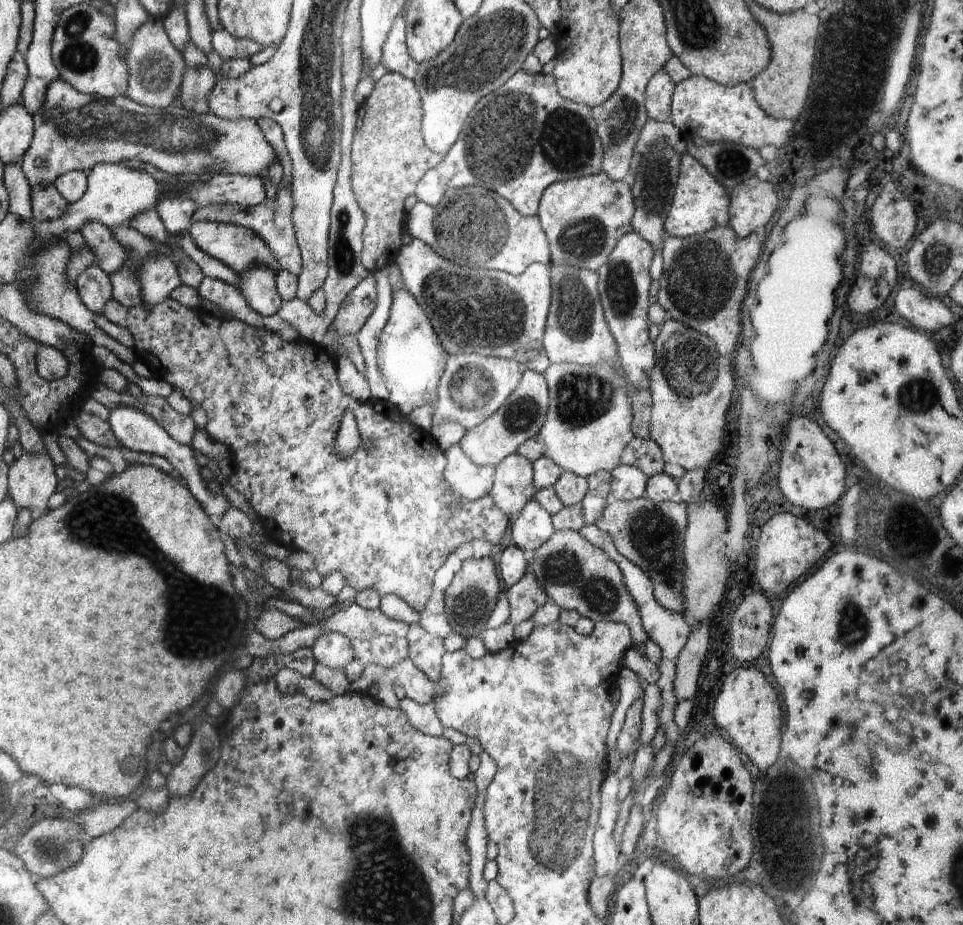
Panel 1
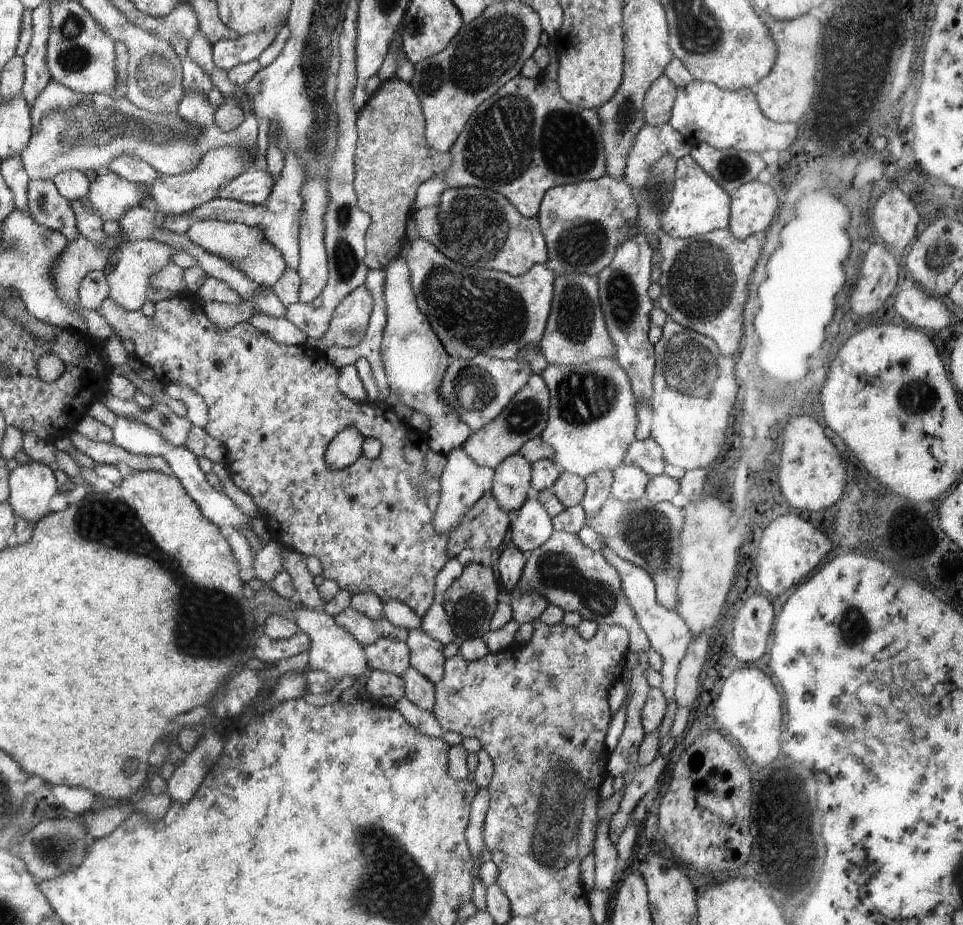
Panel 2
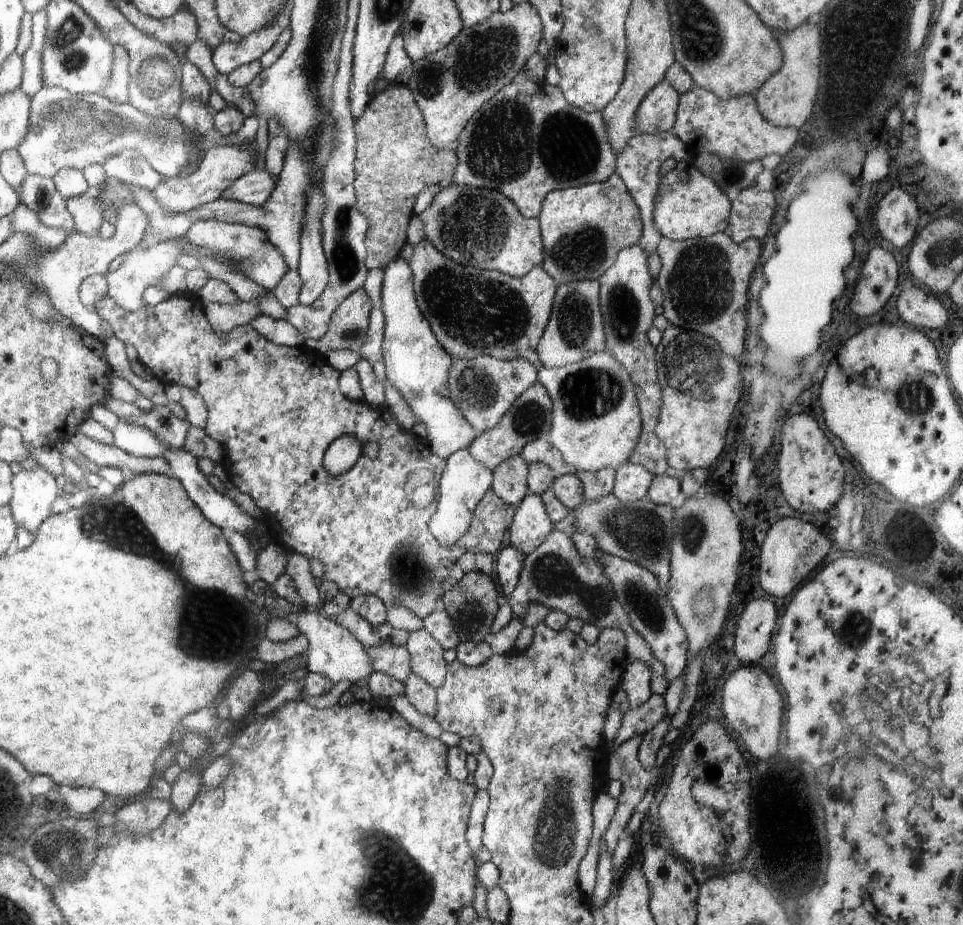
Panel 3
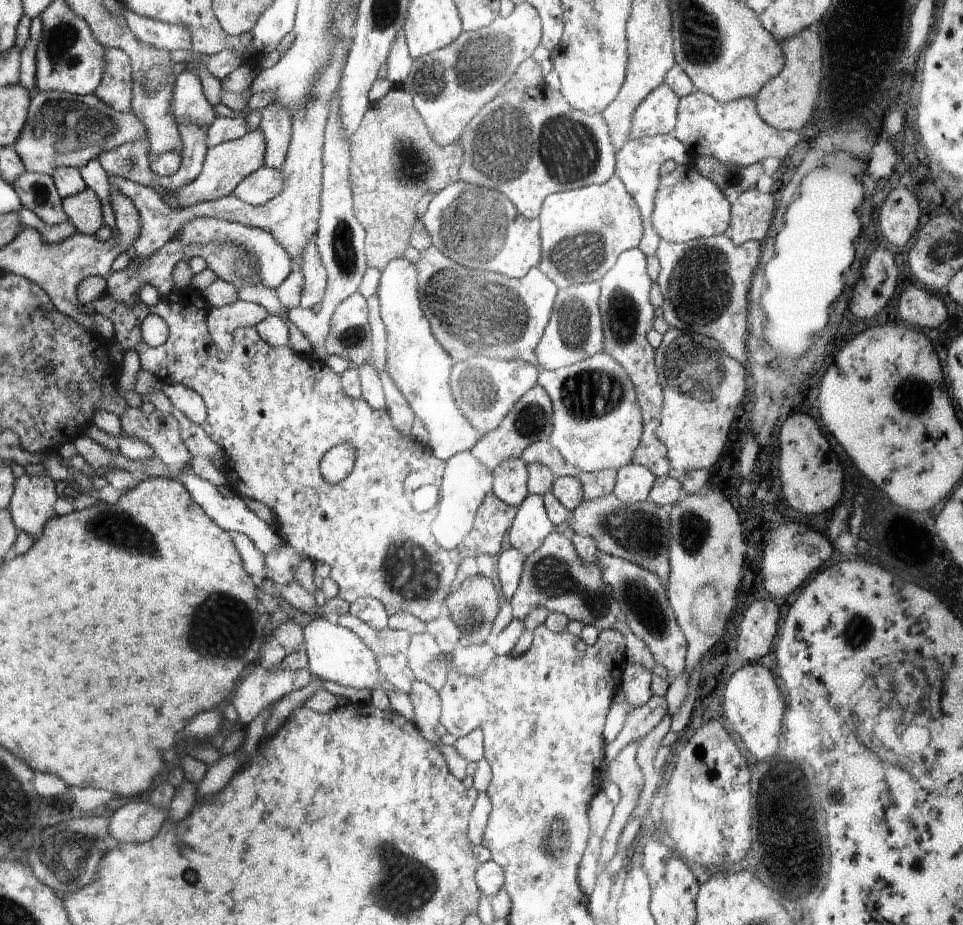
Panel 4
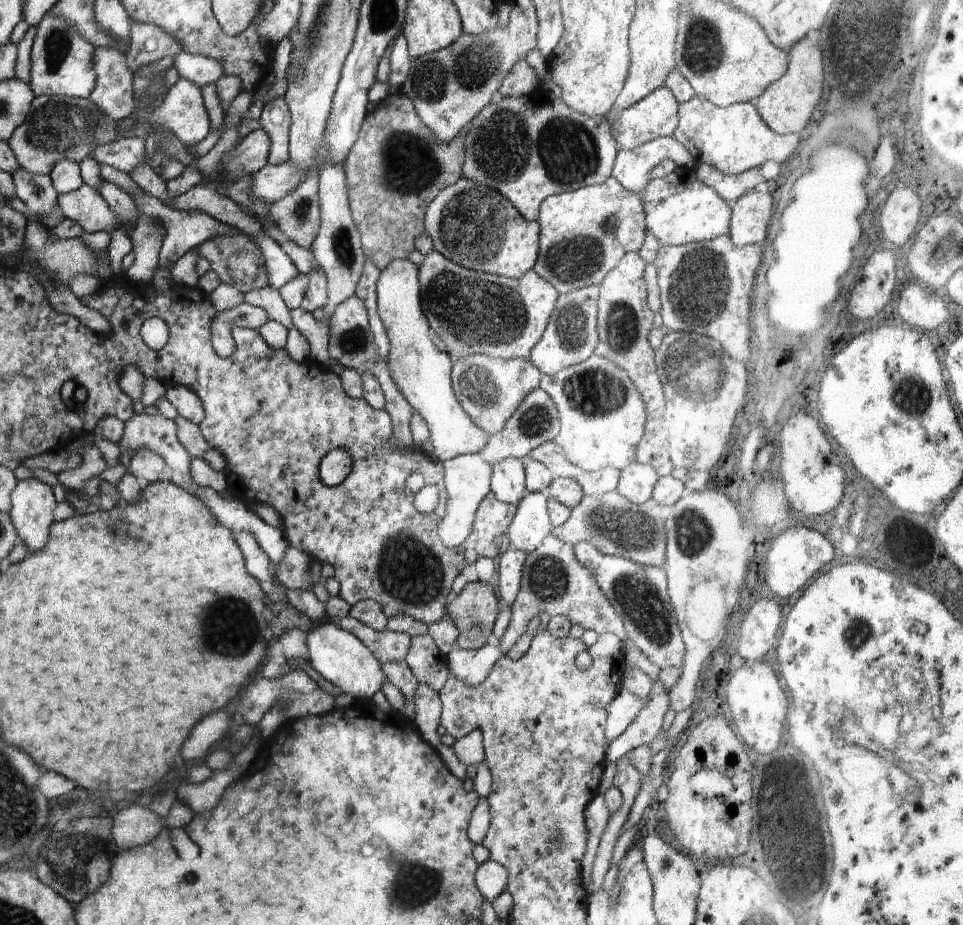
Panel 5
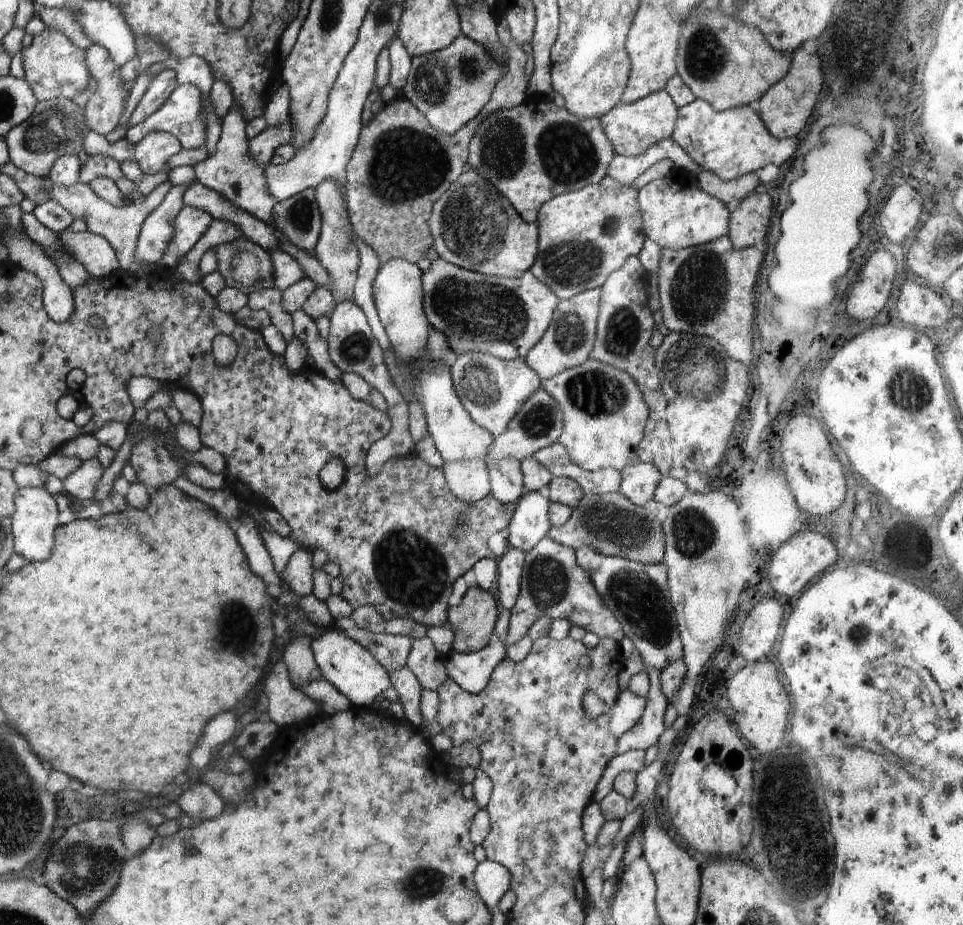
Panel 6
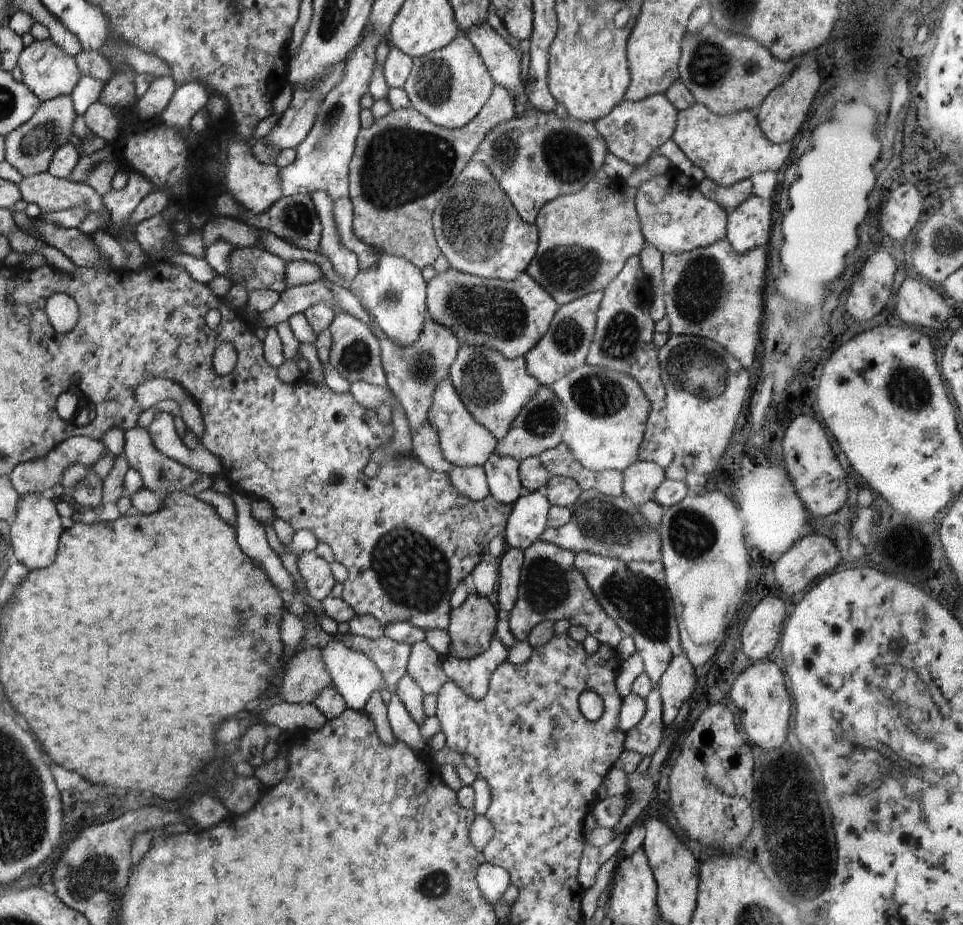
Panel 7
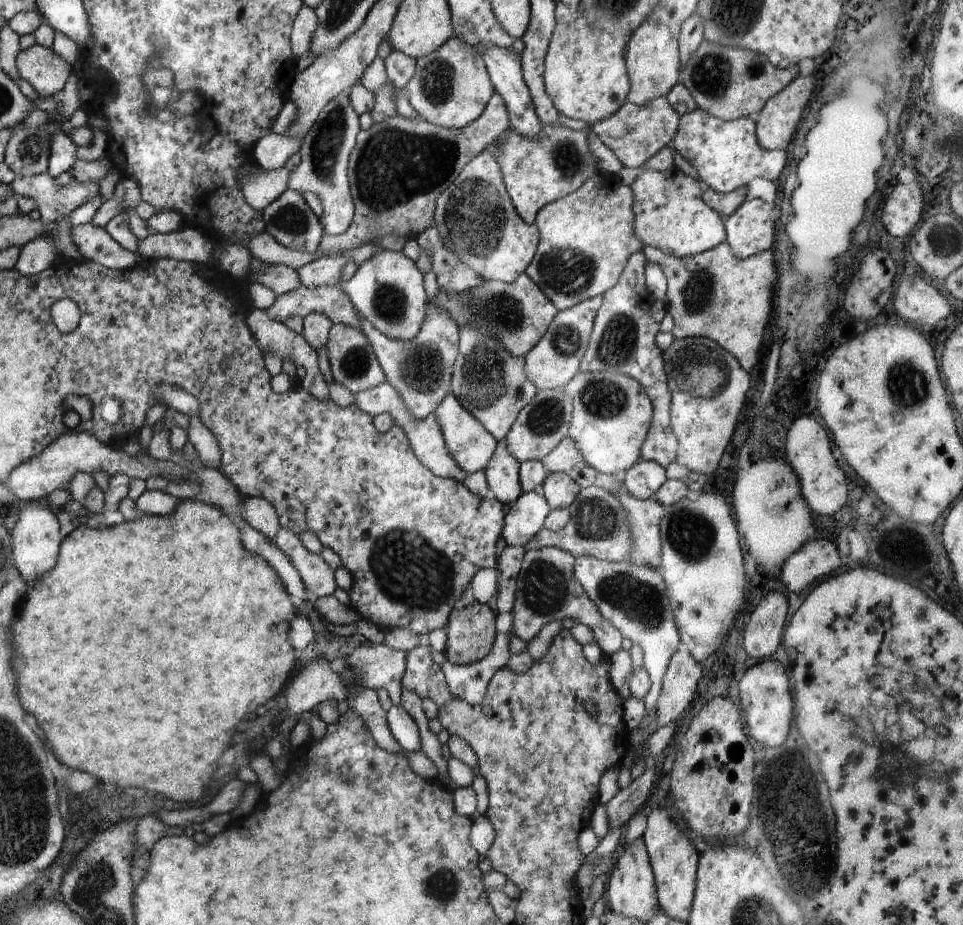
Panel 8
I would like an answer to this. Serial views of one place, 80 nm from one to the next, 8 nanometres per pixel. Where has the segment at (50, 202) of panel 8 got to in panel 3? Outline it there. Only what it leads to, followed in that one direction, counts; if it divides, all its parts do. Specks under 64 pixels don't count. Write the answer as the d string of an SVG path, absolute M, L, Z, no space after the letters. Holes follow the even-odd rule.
M86 191L80 196L68 199L66 204L78 233L87 237L100 237L99 230L104 219L100 205L92 191Z

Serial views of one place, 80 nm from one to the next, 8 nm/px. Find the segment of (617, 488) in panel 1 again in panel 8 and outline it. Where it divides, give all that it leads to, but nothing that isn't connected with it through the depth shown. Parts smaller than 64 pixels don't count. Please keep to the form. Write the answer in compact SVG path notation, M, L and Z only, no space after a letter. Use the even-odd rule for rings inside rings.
M654 461L636 463L625 473L626 488L639 499L650 499L666 482L665 469Z

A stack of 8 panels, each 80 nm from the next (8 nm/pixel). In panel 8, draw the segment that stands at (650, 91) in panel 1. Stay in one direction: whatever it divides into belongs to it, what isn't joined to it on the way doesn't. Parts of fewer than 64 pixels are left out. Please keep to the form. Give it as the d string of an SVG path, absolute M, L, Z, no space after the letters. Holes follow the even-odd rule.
M666 97L654 99L647 105L626 102L606 120L594 123L592 131L615 154L623 165L639 167L664 146L670 145L676 136L679 114L671 107Z

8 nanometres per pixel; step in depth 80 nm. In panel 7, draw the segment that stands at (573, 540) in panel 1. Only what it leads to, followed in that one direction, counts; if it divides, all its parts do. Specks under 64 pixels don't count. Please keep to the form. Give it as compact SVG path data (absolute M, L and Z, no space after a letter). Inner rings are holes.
M540 540L523 553L517 599L509 616L509 629L514 638L517 641L527 640L529 632L546 620L569 620L572 625L584 627L600 644L617 648L623 638L622 631L598 604L582 573L574 566L576 554ZM654 687L645 698L645 709L642 720L625 732L623 742L626 750L638 752L642 758L653 756L658 750L663 732L666 730L661 717L662 703L658 687Z

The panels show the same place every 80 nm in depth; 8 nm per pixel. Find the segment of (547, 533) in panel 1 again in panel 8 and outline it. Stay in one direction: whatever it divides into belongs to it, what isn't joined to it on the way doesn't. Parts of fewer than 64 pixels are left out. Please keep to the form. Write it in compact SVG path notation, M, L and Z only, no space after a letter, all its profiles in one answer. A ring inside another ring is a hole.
M541 491L523 492L510 504L501 537L508 546L525 548L525 544L542 530L550 511Z

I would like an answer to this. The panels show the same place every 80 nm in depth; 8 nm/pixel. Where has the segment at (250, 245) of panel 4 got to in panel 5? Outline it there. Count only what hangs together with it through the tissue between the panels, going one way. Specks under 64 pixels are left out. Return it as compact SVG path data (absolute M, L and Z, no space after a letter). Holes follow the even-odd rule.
M172 209L162 214L160 221L164 230L159 250L159 266L173 264L188 251L200 246L212 237L232 236L242 233L235 227L228 227L202 211ZM264 230L254 237L262 252L265 266L267 268L268 286L278 289L290 282L299 273L292 259L282 250L282 247Z

